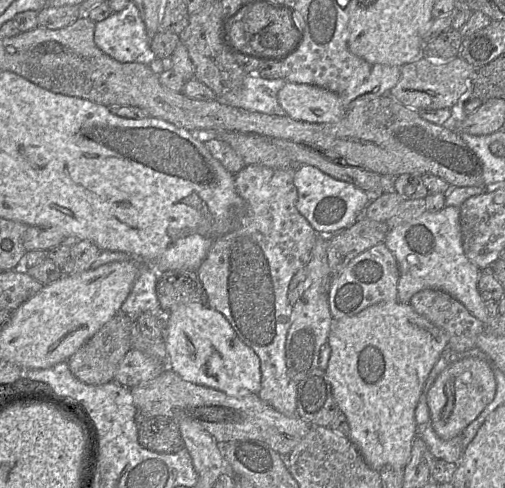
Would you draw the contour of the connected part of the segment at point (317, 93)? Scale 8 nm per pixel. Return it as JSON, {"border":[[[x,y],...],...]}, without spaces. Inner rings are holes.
{"border":[[[286,82],[278,92],[278,102],[288,117],[309,123],[338,122],[347,113],[340,95],[310,84]]]}

